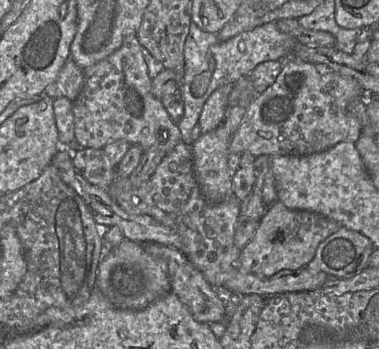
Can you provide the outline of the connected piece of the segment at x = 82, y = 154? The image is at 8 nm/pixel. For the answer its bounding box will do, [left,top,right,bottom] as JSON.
[72,141,330,297]

